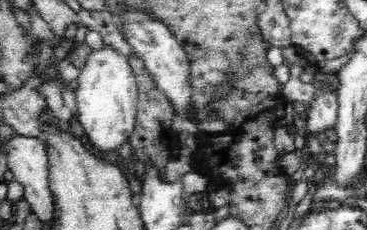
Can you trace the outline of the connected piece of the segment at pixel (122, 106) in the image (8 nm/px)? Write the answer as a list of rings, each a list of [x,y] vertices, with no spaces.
[[[106,45],[103,49],[91,49],[91,53],[87,55],[87,63],[78,78],[76,107],[78,121],[85,130],[87,141],[99,153],[117,153],[119,147],[129,141],[135,129],[138,110],[139,90],[129,58],[123,57]]]

